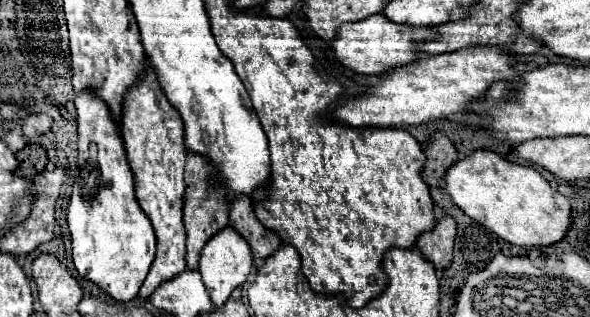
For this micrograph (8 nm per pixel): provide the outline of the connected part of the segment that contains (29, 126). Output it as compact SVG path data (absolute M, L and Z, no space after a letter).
M37 113L37 115L27 115L23 119L23 133L27 139L35 139L39 135L43 135L45 131L49 131L53 127L53 119L49 115Z

